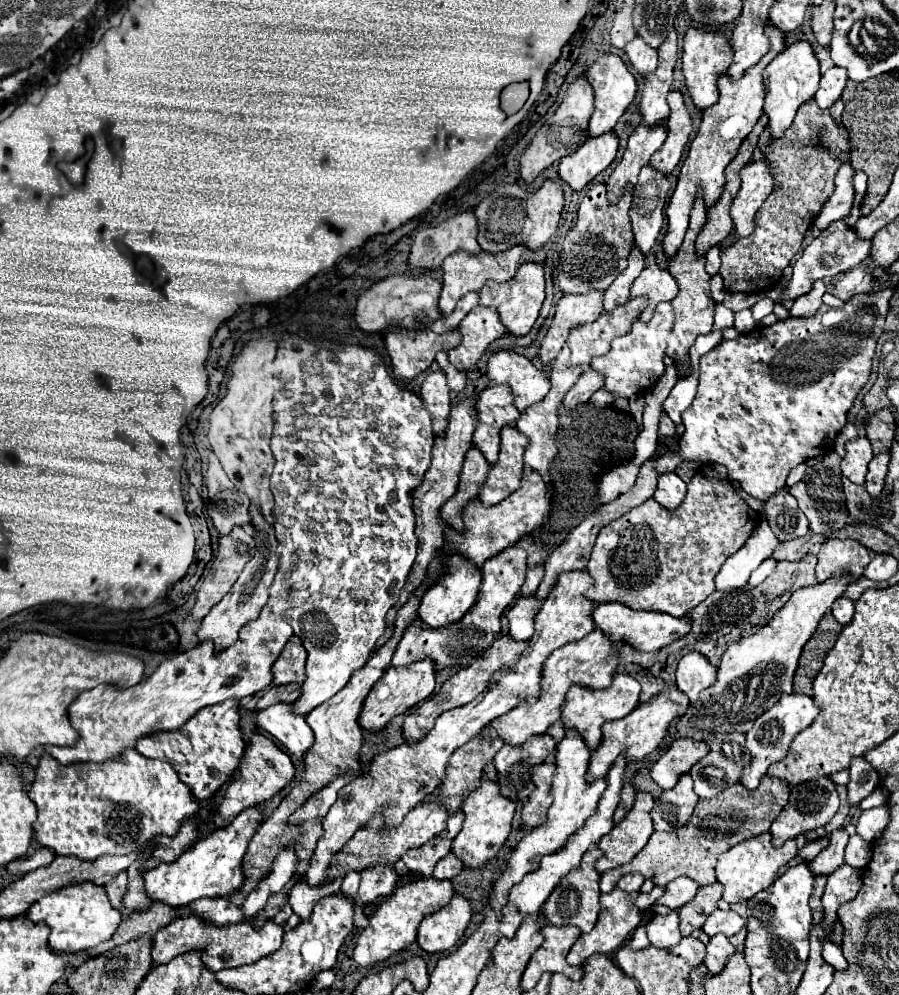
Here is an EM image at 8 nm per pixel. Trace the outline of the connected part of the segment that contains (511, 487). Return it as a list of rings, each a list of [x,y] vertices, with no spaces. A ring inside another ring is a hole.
[[[504,426],[500,430],[500,456],[498,462],[490,468],[484,486],[478,492],[482,504],[498,504],[512,492],[520,488],[522,478],[522,456],[528,446],[528,438],[520,434],[514,426]]]

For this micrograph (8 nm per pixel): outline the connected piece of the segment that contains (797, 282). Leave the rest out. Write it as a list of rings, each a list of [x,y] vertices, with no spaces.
[[[856,172],[854,174],[854,190],[856,190],[856,198],[854,198],[854,208],[850,212],[848,218],[842,218],[834,224],[830,224],[826,230],[820,232],[818,238],[814,238],[804,250],[802,250],[802,256],[796,260],[796,266],[792,268],[792,278],[788,282],[788,286],[780,288],[780,290],[770,290],[766,292],[774,302],[782,302],[782,300],[796,300],[798,296],[810,292],[814,280],[818,278],[826,278],[826,276],[836,276],[840,272],[848,272],[848,264],[850,260],[868,260],[870,256],[870,246],[872,246],[872,240],[862,240],[858,238],[856,234],[856,222],[858,218],[862,216],[860,214],[860,204],[864,200],[864,194],[866,194],[866,174],[864,172]]]

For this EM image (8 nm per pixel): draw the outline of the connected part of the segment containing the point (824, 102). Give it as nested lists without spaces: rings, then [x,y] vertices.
[[[832,66],[828,68],[824,74],[822,74],[822,80],[820,80],[820,88],[816,92],[816,102],[820,108],[830,108],[842,94],[844,86],[846,86],[846,80],[848,80],[848,74],[844,68],[838,68],[838,66]]]

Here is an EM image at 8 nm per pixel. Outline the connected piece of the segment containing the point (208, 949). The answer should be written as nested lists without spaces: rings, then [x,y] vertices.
[[[186,916],[186,918],[178,918],[176,922],[170,922],[164,930],[156,934],[152,960],[154,964],[162,964],[162,962],[168,962],[172,956],[178,956],[190,950],[202,950],[202,962],[214,972],[218,972],[222,968],[252,964],[258,958],[264,958],[276,952],[282,946],[282,936],[284,936],[284,924],[276,924],[274,920],[266,920],[262,926],[254,926],[250,924],[250,920],[244,920],[240,924],[228,924],[220,928],[200,916]]]

